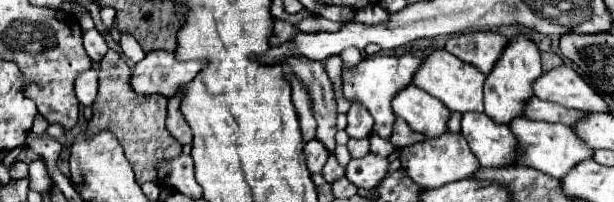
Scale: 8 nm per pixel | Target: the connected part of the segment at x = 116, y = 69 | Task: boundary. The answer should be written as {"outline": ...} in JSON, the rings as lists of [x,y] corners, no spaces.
{"outline":[[[109,50],[105,54],[105,58],[101,60],[101,70],[99,70],[99,94],[97,94],[97,100],[93,104],[93,118],[91,122],[87,124],[87,136],[93,136],[101,130],[109,130],[113,132],[113,136],[119,140],[119,144],[123,146],[125,150],[125,156],[129,160],[129,164],[133,166],[133,172],[135,172],[135,178],[137,178],[137,184],[143,184],[143,182],[157,182],[157,168],[155,164],[159,160],[169,160],[169,158],[175,158],[181,154],[181,144],[167,132],[165,128],[165,116],[167,116],[167,98],[165,96],[139,96],[131,90],[129,86],[129,66],[127,66],[127,60],[123,58],[123,54],[115,52],[115,50]]]}

